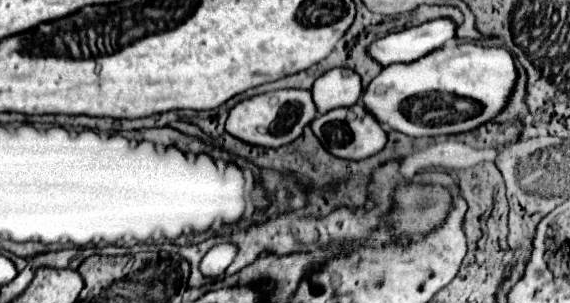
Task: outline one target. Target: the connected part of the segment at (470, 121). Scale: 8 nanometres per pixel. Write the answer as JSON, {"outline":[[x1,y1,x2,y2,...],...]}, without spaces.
{"outline":[[461,42,457,46,437,48,429,52,427,56,409,64,385,66,379,72,379,76,375,76,371,84,367,86,363,102,367,104,367,110,371,110,371,114,377,116,381,124,387,124,413,138,419,138,419,136,435,138,435,136,471,132,473,128,493,120,507,106,509,98,513,96,515,84,517,84,517,68,515,68,513,56,505,48]]}

